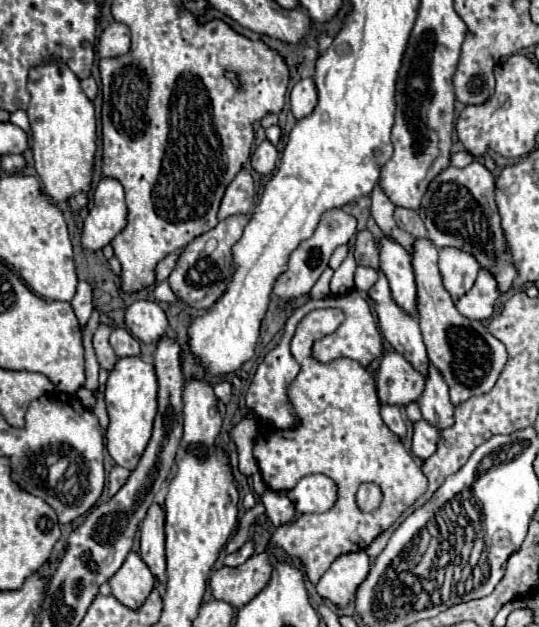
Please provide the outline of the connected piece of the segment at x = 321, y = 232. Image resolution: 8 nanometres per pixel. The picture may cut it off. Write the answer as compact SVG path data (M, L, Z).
M331 209L325 211L319 219L319 225L315 229L315 233L305 239L291 255L289 255L289 263L287 263L287 271L283 275L279 275L279 279L275 281L273 293L285 301L291 301L295 297L303 297L309 293L309 289L317 283L317 279L321 277L321 273L327 269L329 257L335 251L335 247L339 245L347 245L349 239L357 233L357 221L351 213L343 211L343 209Z

